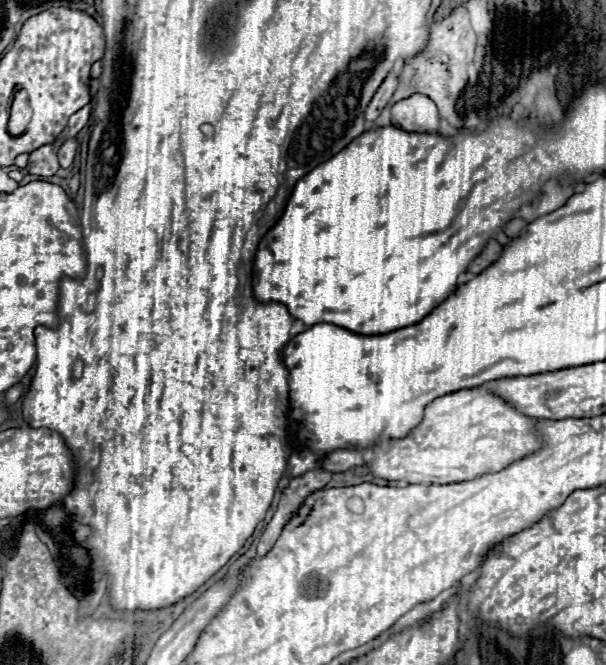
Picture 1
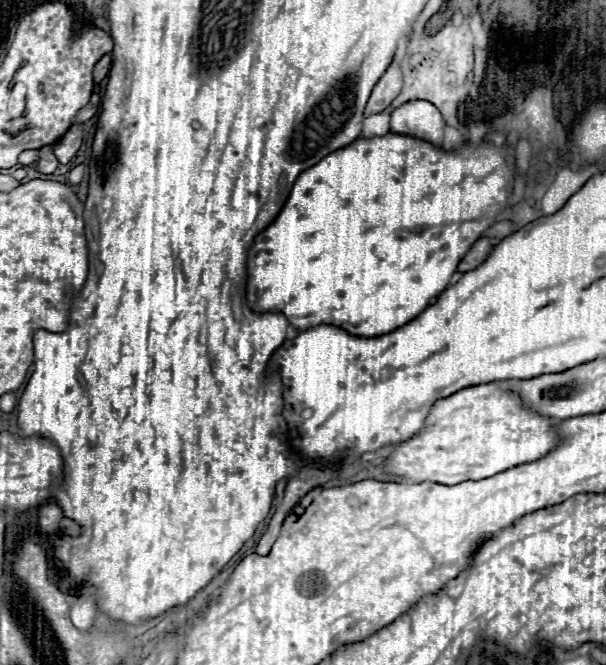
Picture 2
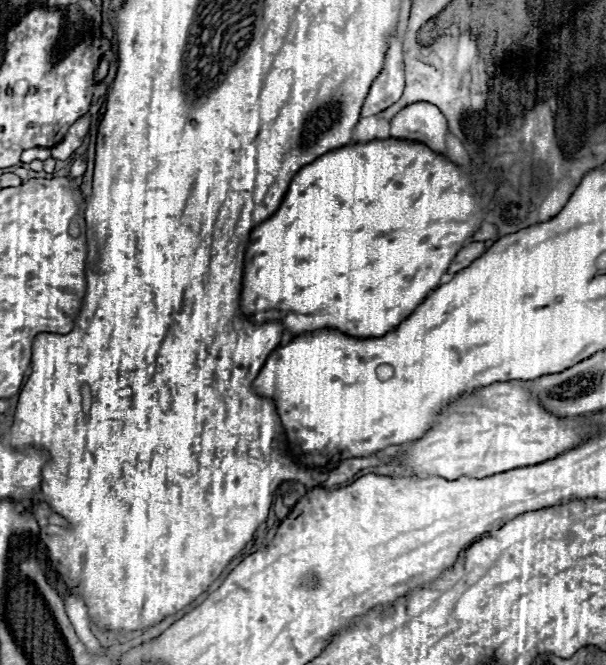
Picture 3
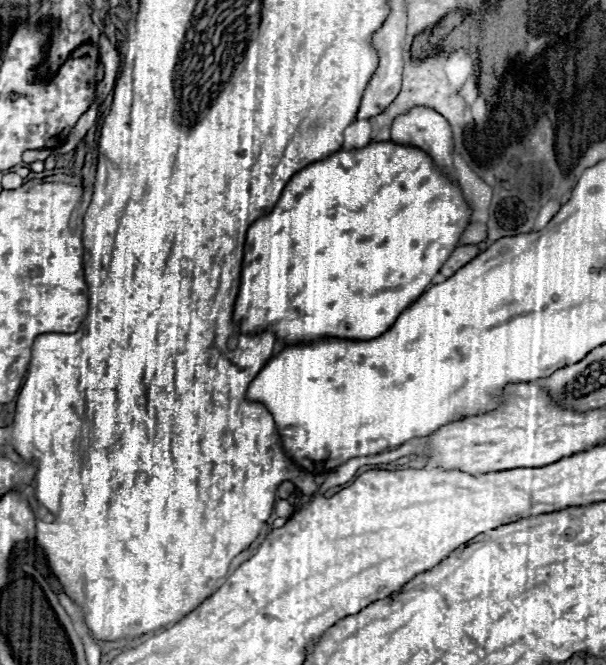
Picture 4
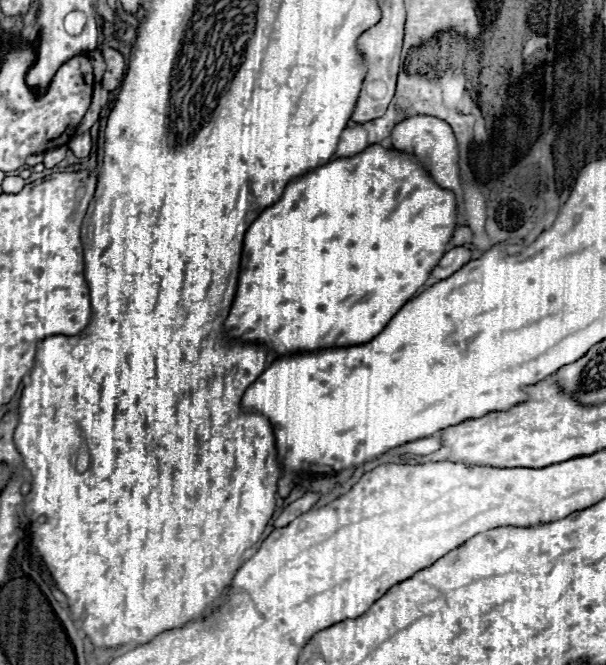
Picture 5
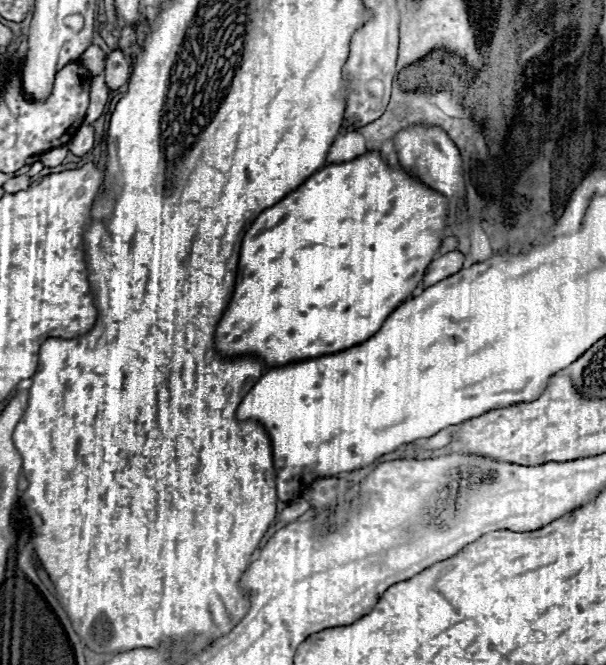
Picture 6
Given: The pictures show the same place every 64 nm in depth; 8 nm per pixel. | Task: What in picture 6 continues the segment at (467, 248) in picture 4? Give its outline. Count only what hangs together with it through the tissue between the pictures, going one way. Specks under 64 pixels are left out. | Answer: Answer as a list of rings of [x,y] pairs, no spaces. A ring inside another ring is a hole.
[[[458,250],[448,252],[448,254],[436,258],[428,266],[428,270],[424,274],[424,280],[422,280],[422,286],[428,288],[428,286],[432,286],[432,284],[436,284],[436,282],[440,282],[440,280],[444,280],[444,278],[460,272],[462,270],[462,264],[464,264],[464,254],[458,252]]]

